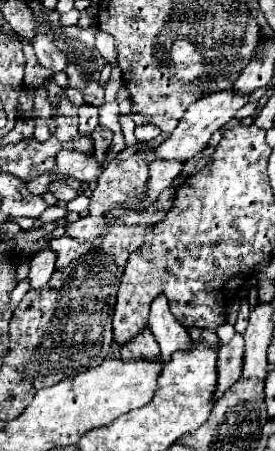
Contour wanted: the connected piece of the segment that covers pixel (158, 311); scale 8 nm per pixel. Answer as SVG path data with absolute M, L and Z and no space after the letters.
M159 296L157 300L153 300L147 324L161 346L161 358L165 362L171 360L173 352L185 350L191 344L191 338L189 338L189 332L185 330L185 326L181 326L175 320L175 316L169 312L165 296Z

